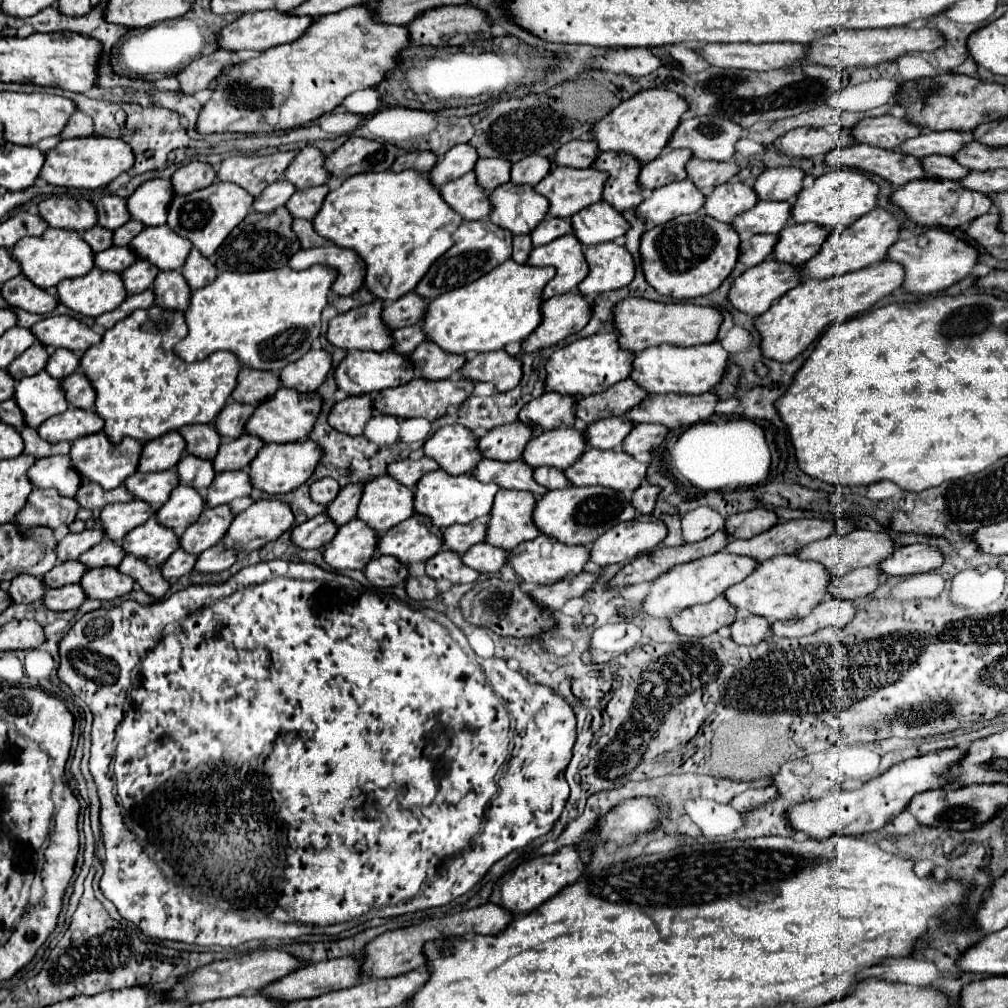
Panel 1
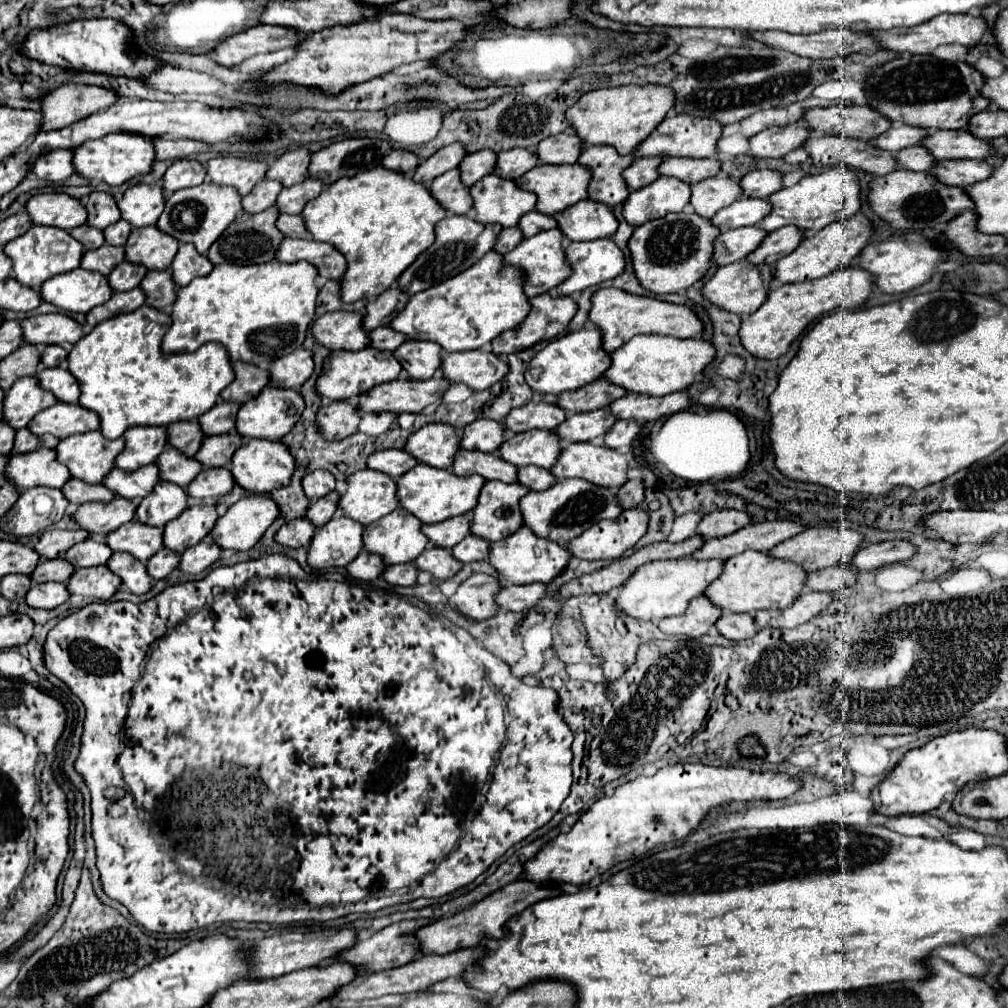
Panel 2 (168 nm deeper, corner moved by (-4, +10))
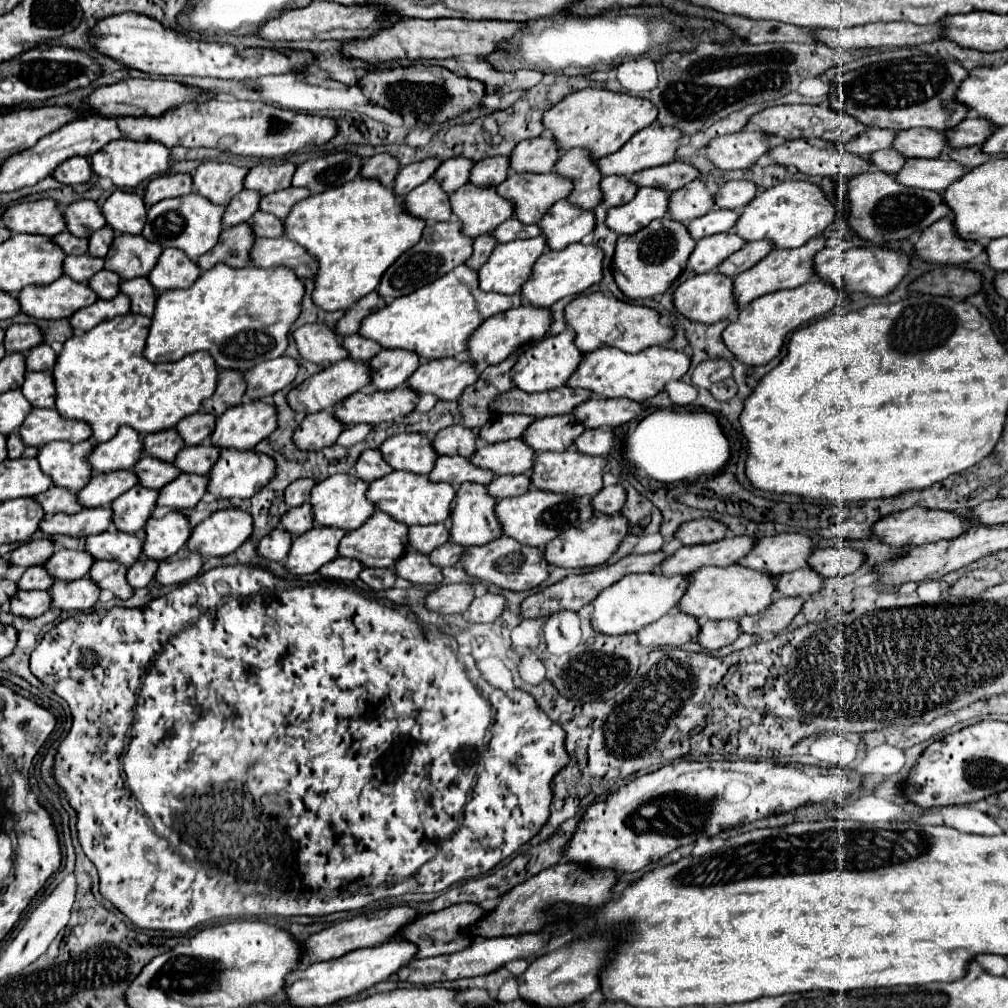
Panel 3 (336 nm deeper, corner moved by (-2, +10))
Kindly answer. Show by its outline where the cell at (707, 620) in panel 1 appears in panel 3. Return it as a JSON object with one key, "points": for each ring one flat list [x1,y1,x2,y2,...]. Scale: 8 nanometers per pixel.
{"points":[[673,609,671,613,663,615,659,621,643,627,639,631,639,641,645,647,653,645,685,645,699,635,699,621,689,613,681,613]]}

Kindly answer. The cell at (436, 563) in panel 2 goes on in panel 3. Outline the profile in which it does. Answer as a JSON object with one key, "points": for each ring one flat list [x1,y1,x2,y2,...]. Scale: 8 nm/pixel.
{"points":[[407,549,395,563,395,573,415,585,437,585,443,581,441,569,429,561,429,555,415,553,415,549]]}

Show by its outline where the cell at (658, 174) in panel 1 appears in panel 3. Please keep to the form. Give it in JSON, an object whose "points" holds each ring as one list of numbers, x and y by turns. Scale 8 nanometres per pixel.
{"points":[[609,175,609,177,603,177,601,189,603,189,603,195,605,195,603,201,611,207,617,207,617,205,631,201,631,197,635,197,639,187,635,183,631,183,629,177]]}

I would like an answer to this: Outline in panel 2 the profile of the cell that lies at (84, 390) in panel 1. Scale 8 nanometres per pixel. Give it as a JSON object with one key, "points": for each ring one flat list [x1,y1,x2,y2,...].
{"points":[[41,369,37,373,37,381,41,389,51,391,61,403,77,403,79,399,77,379,67,369]]}

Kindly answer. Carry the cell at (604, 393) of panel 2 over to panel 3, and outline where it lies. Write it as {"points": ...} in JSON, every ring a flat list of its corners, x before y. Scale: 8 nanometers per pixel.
{"points":[[515,387,511,393,505,393,499,401,495,401,491,409,499,413,525,413,535,417,549,417,571,413,575,405,581,405,591,397,591,391,575,387,559,387,543,393,525,393]]}

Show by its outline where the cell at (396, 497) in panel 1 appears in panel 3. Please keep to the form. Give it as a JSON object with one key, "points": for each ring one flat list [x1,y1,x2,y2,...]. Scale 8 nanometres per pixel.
{"points":[[335,475,335,477,327,477,327,481,317,483,309,497,313,505,315,521,327,527,339,527,347,531,359,529,377,511,375,505,367,499,367,489,369,489,369,483,355,475]]}

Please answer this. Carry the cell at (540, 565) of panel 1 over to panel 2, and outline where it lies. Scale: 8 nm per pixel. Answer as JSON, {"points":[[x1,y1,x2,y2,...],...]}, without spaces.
{"points":[[521,527,513,535,495,541,489,545,489,565,505,579,509,585,529,585,529,583,549,583,553,581,571,559,569,551,553,541,539,539,531,533,531,529]]}

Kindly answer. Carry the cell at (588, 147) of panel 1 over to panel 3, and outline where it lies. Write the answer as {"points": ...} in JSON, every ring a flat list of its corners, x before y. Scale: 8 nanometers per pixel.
{"points":[[537,137,521,141,511,153,511,169,527,173,551,173,559,159,559,147,549,137]]}

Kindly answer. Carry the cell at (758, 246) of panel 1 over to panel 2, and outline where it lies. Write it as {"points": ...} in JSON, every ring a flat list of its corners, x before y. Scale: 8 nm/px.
{"points":[[741,227,741,229,731,229,731,231,717,235,713,251,717,251,717,243,719,243,725,249,725,255,717,259,717,253,713,253,713,263,717,267,723,267,723,265,745,259,753,249,759,247,765,235,767,233,761,231,759,227]]}

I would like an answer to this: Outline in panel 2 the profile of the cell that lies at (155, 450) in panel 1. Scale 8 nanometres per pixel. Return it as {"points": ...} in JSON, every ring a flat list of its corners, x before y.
{"points":[[133,427,123,433,125,449,117,455,115,467,135,471,157,461,167,445,165,427]]}

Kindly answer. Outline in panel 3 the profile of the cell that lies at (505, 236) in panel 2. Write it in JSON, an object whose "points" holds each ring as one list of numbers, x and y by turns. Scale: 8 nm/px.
{"points":[[479,235,475,239,475,253,471,255,471,261,467,261,467,265,473,267,473,269,483,267,483,261,489,259,495,245,497,245,497,239,493,235]]}

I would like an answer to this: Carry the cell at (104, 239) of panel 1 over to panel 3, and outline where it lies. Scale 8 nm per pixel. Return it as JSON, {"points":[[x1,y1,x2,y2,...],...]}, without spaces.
{"points":[[63,231,63,233,55,235,53,241,69,255,81,255,81,253,89,251,89,239,87,237,83,237,83,239,73,237,69,231]]}

